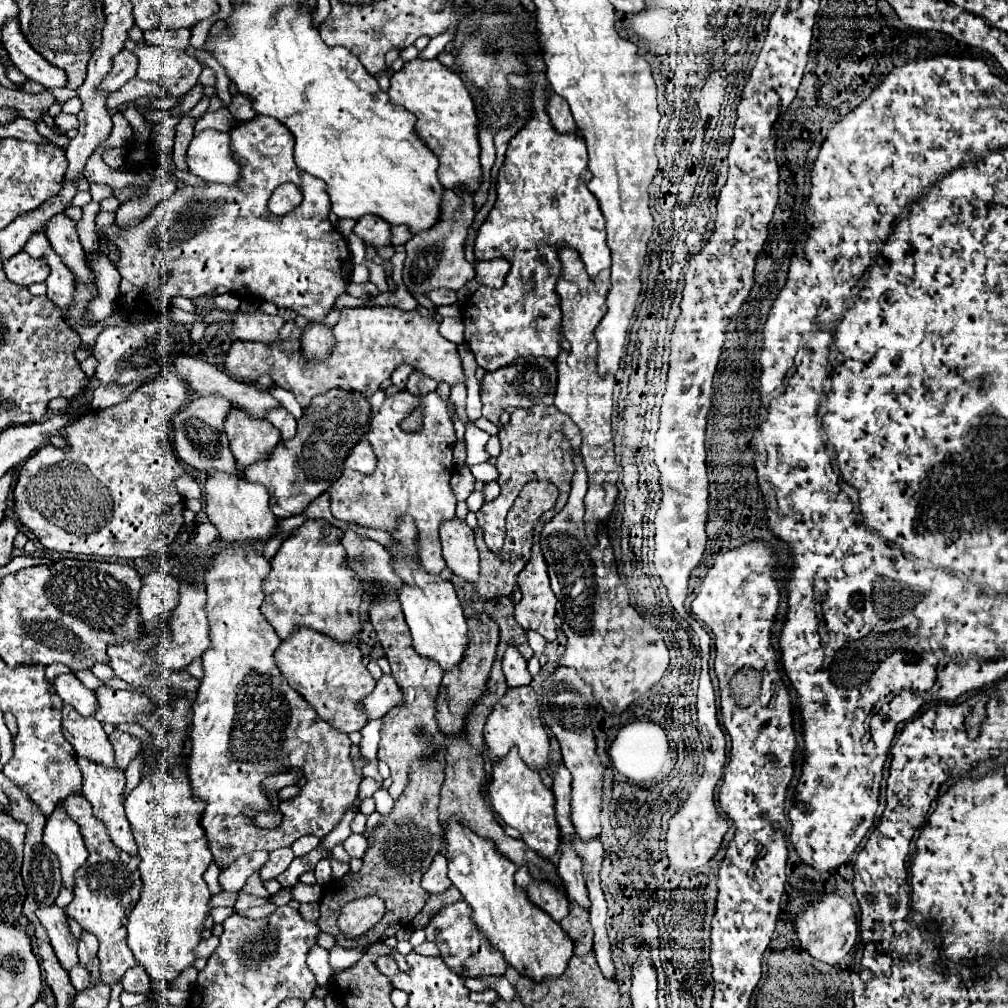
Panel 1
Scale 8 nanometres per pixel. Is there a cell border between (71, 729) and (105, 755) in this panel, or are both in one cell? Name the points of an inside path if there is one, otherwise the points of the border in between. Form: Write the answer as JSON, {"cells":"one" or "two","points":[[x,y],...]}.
{"cells":"one","points":[[76,733],[80,741]]}

